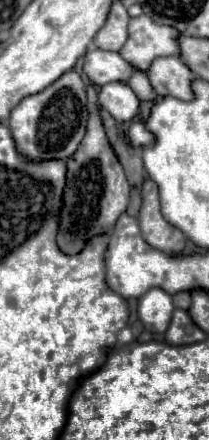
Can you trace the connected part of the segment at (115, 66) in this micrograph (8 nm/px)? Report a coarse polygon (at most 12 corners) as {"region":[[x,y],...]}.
{"region":[[88,49],[84,73],[102,87],[124,81],[132,65],[120,53]]}

